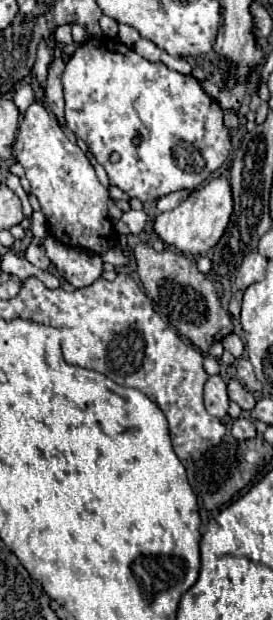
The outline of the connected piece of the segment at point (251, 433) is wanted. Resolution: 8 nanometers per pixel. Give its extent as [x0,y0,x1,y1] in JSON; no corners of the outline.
[232,418,257,441]

